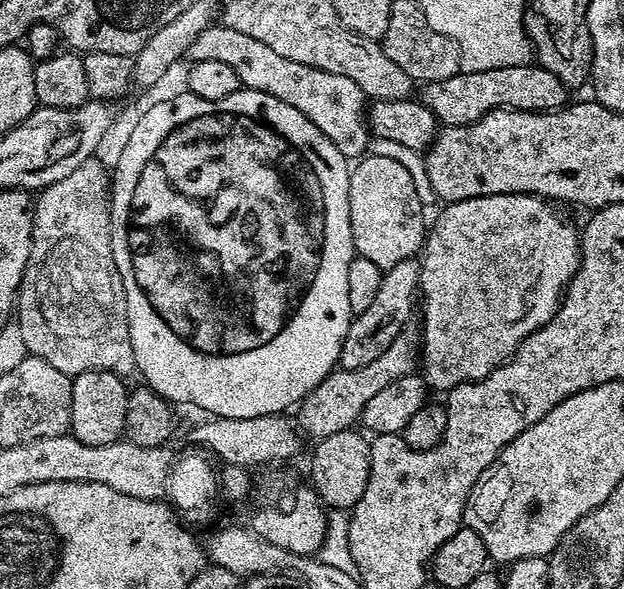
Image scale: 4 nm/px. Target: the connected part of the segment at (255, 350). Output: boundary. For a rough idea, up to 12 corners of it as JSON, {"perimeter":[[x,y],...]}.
{"perimeter":[[293,105],[136,119],[111,244],[138,374],[294,408],[353,318],[349,161]]}

